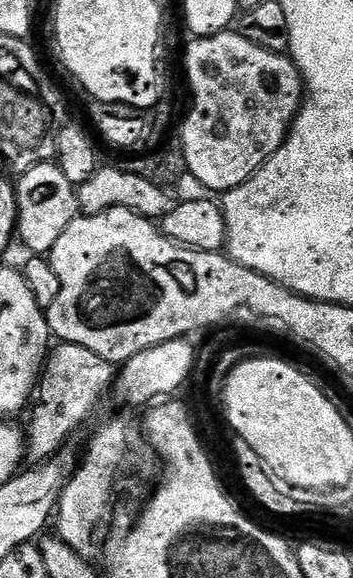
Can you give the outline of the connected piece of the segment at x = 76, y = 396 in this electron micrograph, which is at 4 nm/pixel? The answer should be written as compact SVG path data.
M60 342L50 348L47 362L37 384L33 403L35 412L31 424L25 427L25 455L31 461L46 461L52 455L64 450L67 435L71 435L91 415L99 403L103 390L112 386L117 374L116 368L106 363L97 353L76 343Z

